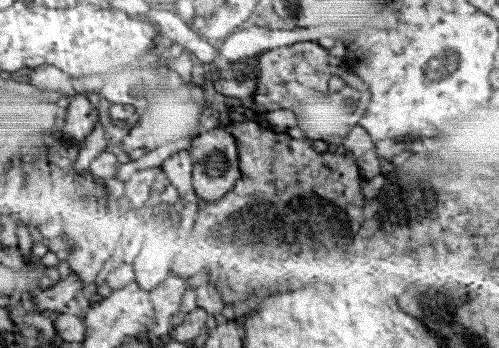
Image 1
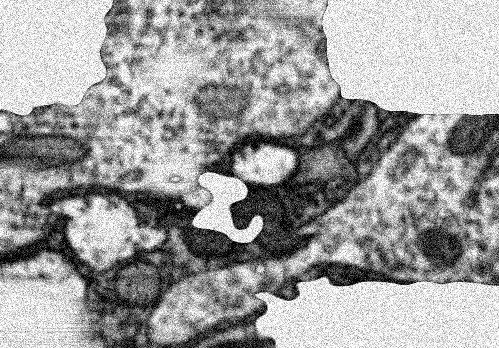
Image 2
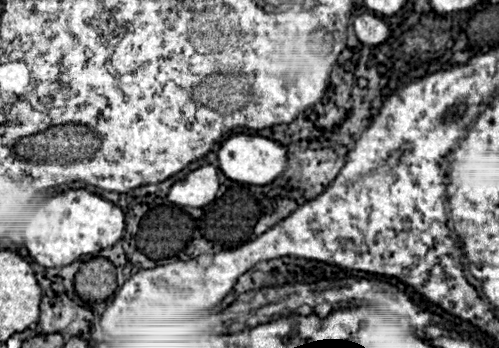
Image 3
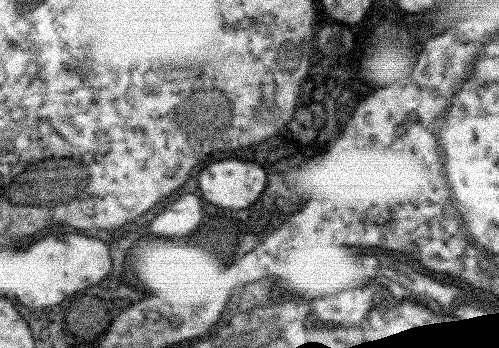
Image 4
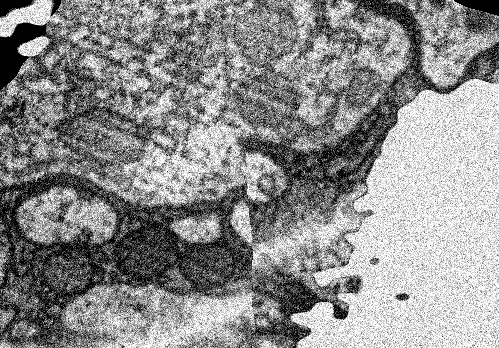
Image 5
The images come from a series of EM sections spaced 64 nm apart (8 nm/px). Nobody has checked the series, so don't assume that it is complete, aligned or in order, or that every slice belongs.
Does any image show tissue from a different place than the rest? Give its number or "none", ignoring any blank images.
1

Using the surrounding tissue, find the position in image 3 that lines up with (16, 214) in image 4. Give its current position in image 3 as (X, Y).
(36, 173)

